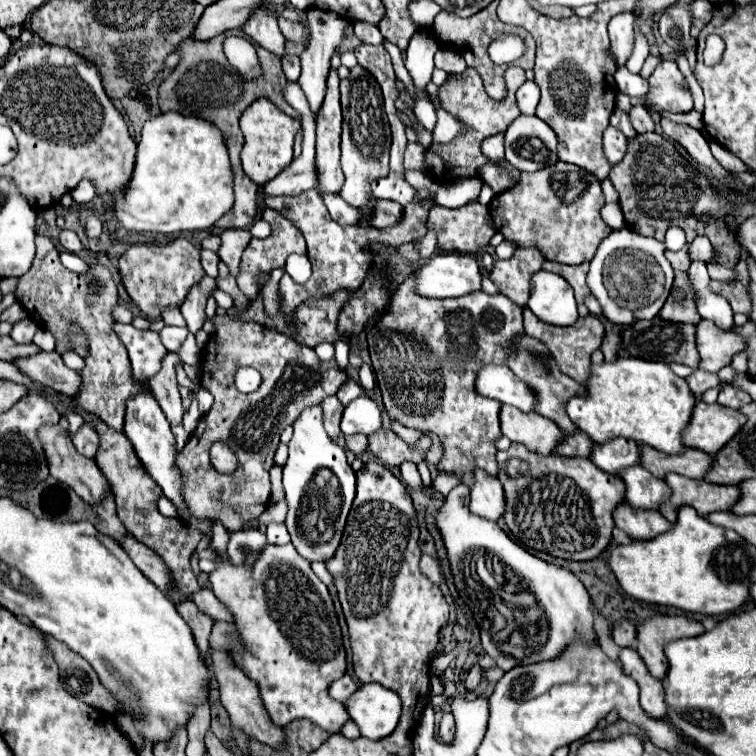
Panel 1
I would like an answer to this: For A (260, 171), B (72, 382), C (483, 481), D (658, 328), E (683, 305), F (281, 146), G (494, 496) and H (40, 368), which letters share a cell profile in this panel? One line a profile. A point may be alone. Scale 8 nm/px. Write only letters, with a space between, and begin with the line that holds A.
A F
B H
C G
D
E

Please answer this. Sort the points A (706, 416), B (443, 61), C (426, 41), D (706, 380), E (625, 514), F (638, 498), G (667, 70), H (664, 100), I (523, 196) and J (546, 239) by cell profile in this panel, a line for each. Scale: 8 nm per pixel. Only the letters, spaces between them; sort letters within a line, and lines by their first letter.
A
B
C
D
E
F
G H
I J

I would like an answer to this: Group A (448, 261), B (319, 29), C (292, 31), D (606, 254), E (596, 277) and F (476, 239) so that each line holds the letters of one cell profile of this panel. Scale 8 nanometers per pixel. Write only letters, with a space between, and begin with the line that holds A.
A
B
C
D E
F

